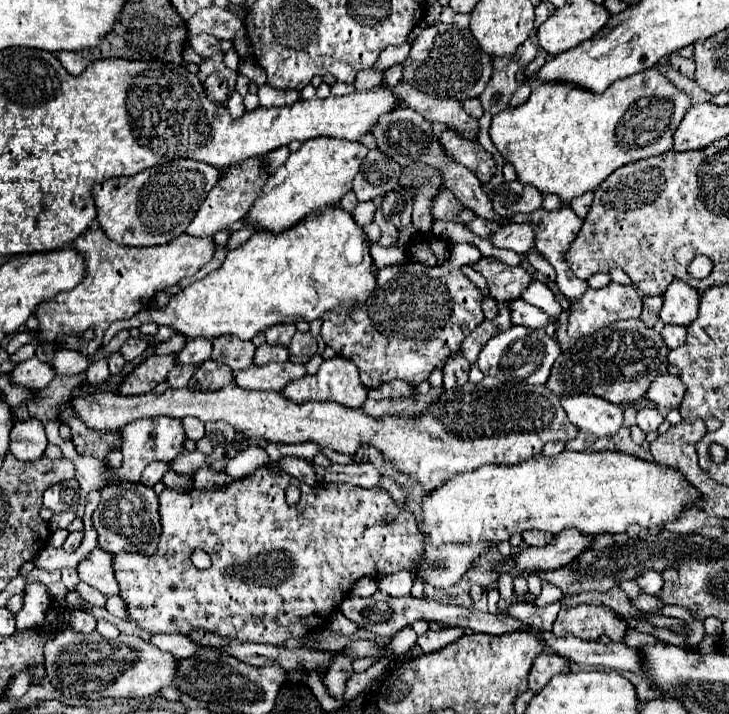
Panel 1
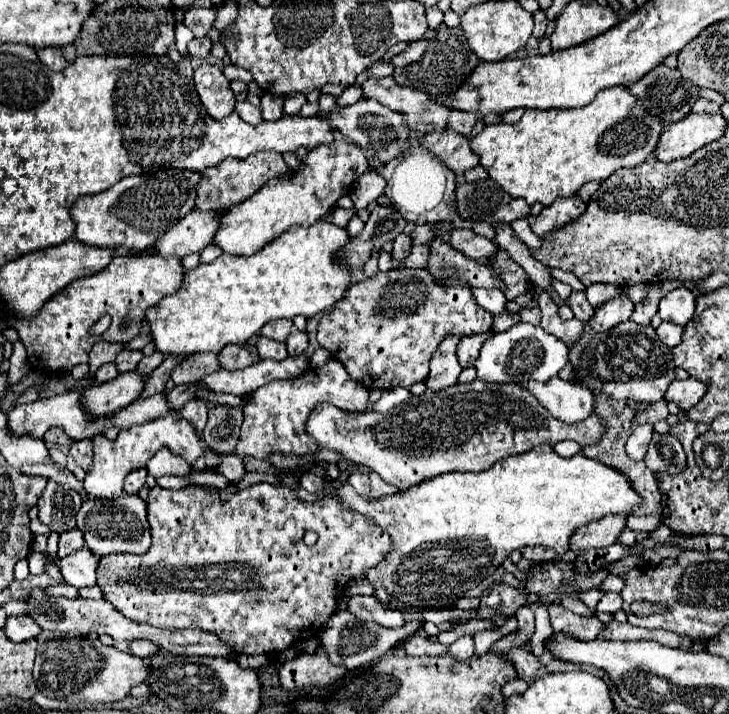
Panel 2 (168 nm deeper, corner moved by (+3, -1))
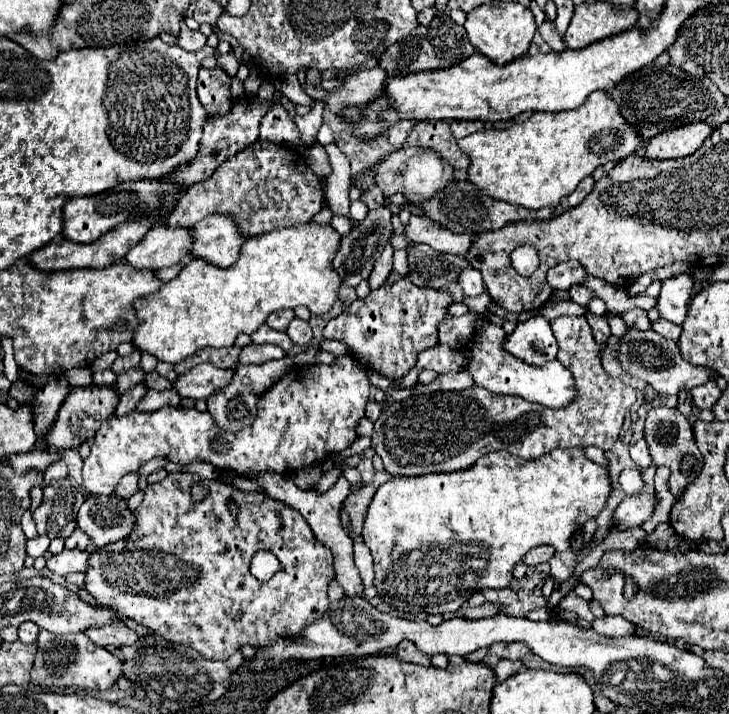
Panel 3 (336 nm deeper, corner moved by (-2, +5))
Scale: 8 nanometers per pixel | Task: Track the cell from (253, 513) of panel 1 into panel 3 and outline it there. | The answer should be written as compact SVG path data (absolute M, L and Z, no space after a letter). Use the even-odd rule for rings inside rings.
M170 473L166 479L154 483L154 485L148 485L146 491L144 491L144 501L140 503L140 507L136 509L136 531L120 541L120 543L110 543L108 547L102 547L100 551L94 551L92 553L92 559L90 559L90 567L86 571L86 589L90 591L90 595L96 599L96 603L100 605L106 605L106 607L112 607L114 611L130 617L132 621L136 621L138 625L144 625L152 631L156 631L160 637L168 639L168 641L174 641L174 643L184 643L188 647L194 647L196 651L200 651L204 657L208 659L216 659L216 661L226 661L232 653L240 651L242 645L252 645L252 647L268 647L272 645L278 637L298 637L302 633L302 629L306 629L308 625L316 623L318 619L324 617L324 613L328 611L330 607L330 599L328 599L328 583L334 579L334 555L328 547L324 547L324 543L320 543L314 535L312 535L312 529L308 527L306 519L292 507L288 507L286 503L282 501L276 501L272 497L268 497L266 493L262 491L252 491L252 493L244 493L244 491L238 491L234 489L232 485L226 485L222 481L208 481L208 479L202 479L194 473ZM192 483L202 483L210 489L210 495L208 499L196 503L192 501L190 497L190 487ZM228 497L234 497L236 503L240 505L240 515L238 517L232 517L226 509L226 503L228 503ZM258 551L270 551L278 557L280 561L280 571L274 573L274 577L270 581L258 581L252 573L250 573L250 561L252 557L258 553Z

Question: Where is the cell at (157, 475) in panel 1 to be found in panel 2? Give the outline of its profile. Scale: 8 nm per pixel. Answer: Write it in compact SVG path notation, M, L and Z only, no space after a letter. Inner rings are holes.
M137 469L135 473L129 473L123 491L129 493L129 495L135 495L145 485L145 477L147 477L147 471L145 469Z

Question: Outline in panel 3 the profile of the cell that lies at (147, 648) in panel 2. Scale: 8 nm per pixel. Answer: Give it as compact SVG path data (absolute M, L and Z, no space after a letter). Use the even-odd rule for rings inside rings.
M120 623L102 627L102 629L88 629L86 635L100 647L108 647L108 645L124 647L124 645L132 645L138 641L138 633Z

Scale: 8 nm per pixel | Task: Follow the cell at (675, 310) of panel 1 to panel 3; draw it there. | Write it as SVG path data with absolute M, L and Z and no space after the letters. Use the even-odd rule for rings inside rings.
M688 273L664 279L662 291L658 295L658 305L656 305L656 309L660 311L660 317L680 325L688 315L688 305L692 299L692 285L694 281Z

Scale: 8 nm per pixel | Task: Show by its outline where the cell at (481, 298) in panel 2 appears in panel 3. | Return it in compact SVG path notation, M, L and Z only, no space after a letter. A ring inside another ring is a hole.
M474 269L464 271L464 273L460 275L460 285L464 287L464 293L466 293L468 297L478 297L478 295L482 295L482 293L486 291L480 271L474 271Z

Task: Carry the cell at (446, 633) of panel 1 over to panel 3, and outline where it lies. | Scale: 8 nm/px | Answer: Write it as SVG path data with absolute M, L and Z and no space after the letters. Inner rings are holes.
M412 641L400 643L400 647L396 649L396 655L398 655L398 659L404 659L408 663L420 663L420 665L430 665L430 661L432 661L432 657L422 653Z

